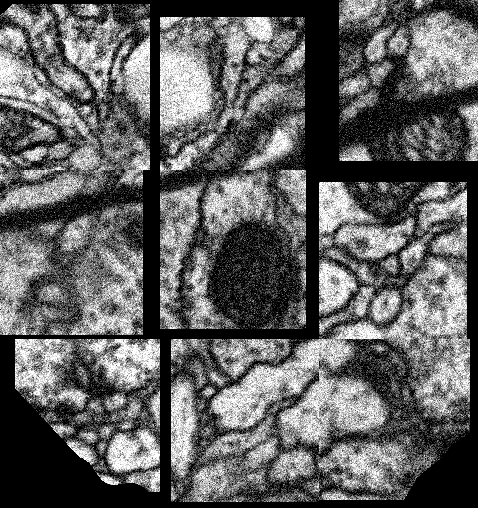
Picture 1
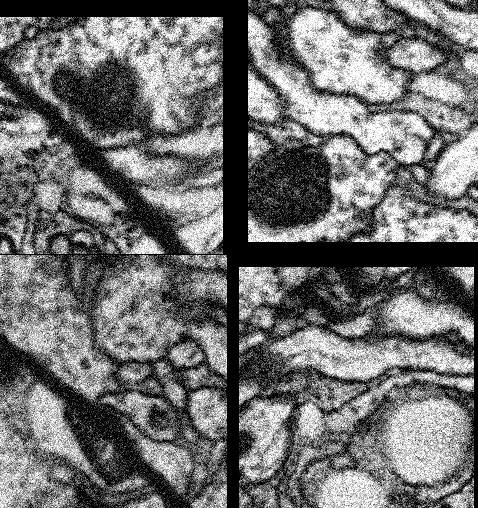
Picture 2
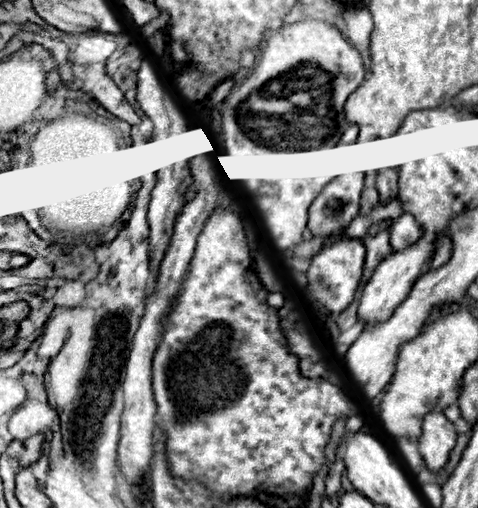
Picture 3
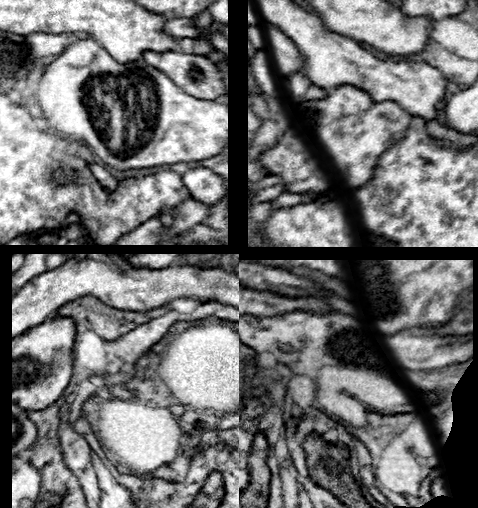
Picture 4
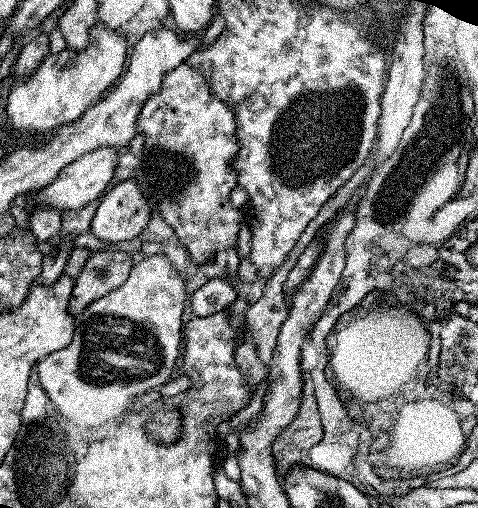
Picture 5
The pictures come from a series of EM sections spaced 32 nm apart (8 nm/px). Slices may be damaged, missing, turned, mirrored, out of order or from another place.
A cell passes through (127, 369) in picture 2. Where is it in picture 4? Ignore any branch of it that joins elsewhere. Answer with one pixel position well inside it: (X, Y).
(185, 28)

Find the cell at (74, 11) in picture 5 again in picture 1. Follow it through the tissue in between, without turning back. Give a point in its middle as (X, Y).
(288, 466)

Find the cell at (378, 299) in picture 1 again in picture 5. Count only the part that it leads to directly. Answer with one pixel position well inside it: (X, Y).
(47, 222)

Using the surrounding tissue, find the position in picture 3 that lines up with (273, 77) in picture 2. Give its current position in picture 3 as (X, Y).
(410, 298)

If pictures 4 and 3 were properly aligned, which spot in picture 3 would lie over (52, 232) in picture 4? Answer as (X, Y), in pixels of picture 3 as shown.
(167, 49)

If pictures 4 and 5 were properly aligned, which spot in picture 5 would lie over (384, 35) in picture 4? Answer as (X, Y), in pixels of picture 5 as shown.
(98, 74)

